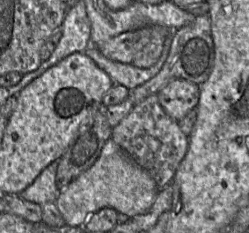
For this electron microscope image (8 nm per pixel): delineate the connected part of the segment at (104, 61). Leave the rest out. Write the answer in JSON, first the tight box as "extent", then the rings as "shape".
{"extent":[83,30,176,90],"shape":[[[170,30],[169,36],[164,42],[161,56],[158,61],[149,68],[139,68],[132,63],[122,63],[105,57],[97,47],[89,45],[83,52],[90,57],[111,78],[113,85],[123,85],[129,90],[145,83],[153,78],[161,70],[170,51],[173,36],[176,30]]]}

